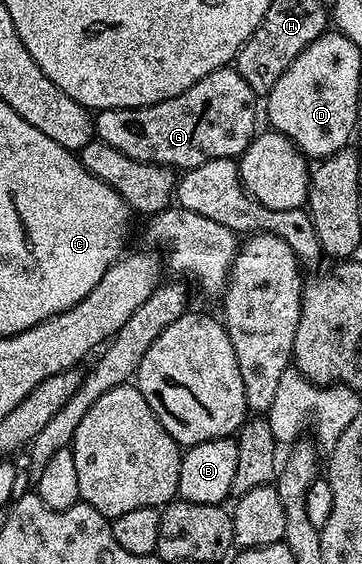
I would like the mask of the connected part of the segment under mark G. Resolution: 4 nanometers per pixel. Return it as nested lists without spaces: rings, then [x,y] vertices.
[[[234,67],[218,69],[173,99],[136,109],[101,109],[94,114],[95,137],[134,161],[186,171],[209,159],[238,159],[256,136],[257,94]]]

